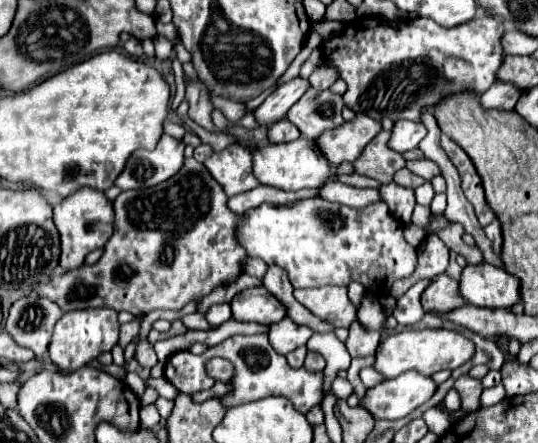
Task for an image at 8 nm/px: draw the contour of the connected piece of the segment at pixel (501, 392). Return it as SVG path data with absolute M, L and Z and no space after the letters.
M497 384L497 386L493 386L493 388L487 388L487 390L483 390L483 394L481 394L481 407L493 406L501 402L505 396L507 396L507 394L505 394L505 388L503 388L501 384Z

